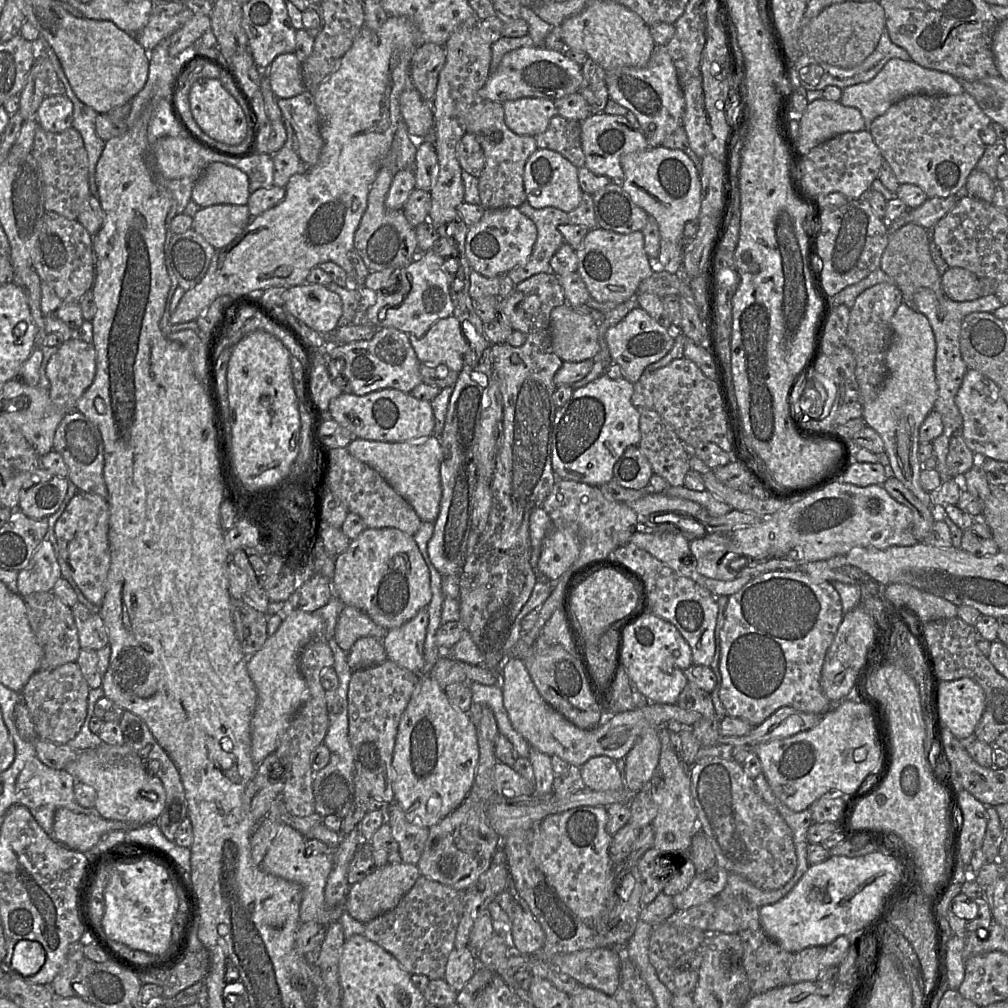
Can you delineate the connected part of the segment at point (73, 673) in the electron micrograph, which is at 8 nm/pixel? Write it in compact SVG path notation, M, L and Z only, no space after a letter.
M68 662L52 670L34 673L20 694L30 713L37 737L58 744L67 744L72 740L84 723L89 690L76 662Z

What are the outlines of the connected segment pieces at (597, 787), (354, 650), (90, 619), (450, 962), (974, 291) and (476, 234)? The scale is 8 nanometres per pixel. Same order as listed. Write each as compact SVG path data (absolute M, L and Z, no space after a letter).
M607 756L592 757L580 769L587 789L593 791L625 790L623 775L618 770L615 760Z
M375 637L359 638L347 651L347 663L352 671L378 665L386 659L382 640Z
M79 601L71 608L71 610L77 626L78 640L81 649L98 651L109 644L108 632L99 613L92 612Z
M454 948L448 957L443 979L456 992L461 991L476 972L478 963L470 948Z
M949 267L942 275L941 286L944 294L953 301L973 301L983 296L979 278L962 267Z
M518 207L486 209L477 223L468 227L466 257L472 270L486 277L507 274L529 259L537 239L537 228L533 221L521 213Z

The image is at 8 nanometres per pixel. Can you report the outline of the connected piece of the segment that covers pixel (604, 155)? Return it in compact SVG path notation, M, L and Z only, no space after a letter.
M605 113L593 114L581 122L581 145L585 156L585 167L596 175L610 178L612 182L624 179L621 165L623 156L646 150L649 146L640 129L635 129L623 116Z

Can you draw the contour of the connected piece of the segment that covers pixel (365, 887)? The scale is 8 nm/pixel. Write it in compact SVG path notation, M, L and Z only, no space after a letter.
M388 863L383 867L376 868L371 874L361 881L350 886L345 910L357 921L366 924L379 915L393 909L401 898L413 887L421 873L414 864Z

